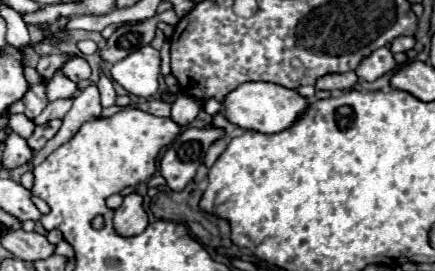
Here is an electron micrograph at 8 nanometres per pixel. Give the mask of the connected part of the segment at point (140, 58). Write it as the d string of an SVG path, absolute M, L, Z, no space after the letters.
M152 46L138 48L132 56L116 62L110 68L112 78L128 92L140 98L150 98L158 92L160 54Z

